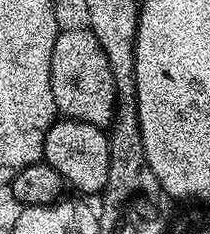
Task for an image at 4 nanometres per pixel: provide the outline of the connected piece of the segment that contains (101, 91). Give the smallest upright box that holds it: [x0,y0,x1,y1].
[50,28,116,126]

